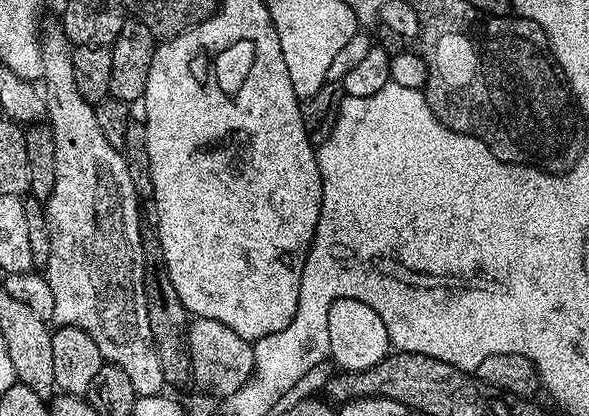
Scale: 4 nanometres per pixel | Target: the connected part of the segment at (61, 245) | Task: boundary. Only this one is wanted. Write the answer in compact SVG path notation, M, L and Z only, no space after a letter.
M56 23L56 25L45 24L43 26L40 35L40 46L42 47L42 71L44 76L42 78L42 93L46 98L46 121L52 130L54 135L54 191L50 193L50 199L44 206L44 214L48 216L48 226L50 227L50 259L46 266L46 276L50 283L50 291L54 291L54 315L52 321L57 326L61 325L73 325L78 327L82 331L86 331L86 335L90 335L90 339L94 339L94 343L98 343L98 351L104 356L105 362L110 365L117 365L122 367L122 371L126 371L127 377L130 378L130 383L134 383L134 391L137 397L154 397L157 396L165 388L164 376L162 375L162 367L160 366L160 360L156 354L156 348L154 347L154 339L150 335L150 318L146 316L146 291L144 290L144 256L142 255L142 224L140 225L140 205L142 205L141 198L137 197L134 191L134 183L130 183L130 171L126 171L126 163L124 162L123 152L117 146L106 143L106 139L102 136L102 131L98 127L98 119L96 118L96 111L92 104L86 99L82 99L82 94L78 91L78 83L74 83L74 63L72 62L72 50L74 48L71 41L69 41L67 35L64 34L63 24Z

